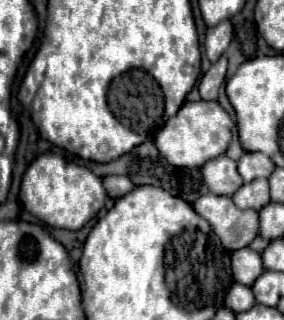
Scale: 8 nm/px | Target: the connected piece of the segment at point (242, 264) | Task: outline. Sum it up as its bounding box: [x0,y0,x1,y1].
[232,248,264,286]

